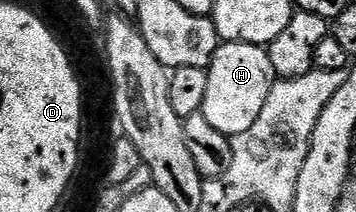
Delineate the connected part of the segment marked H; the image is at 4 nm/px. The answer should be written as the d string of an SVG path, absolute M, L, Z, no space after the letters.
M222 42L213 54L207 70L207 97L201 106L207 122L219 129L219 133L230 137L247 133L247 129L251 129L251 125L259 121L259 113L263 113L267 93L271 93L275 82L268 50L250 43Z

